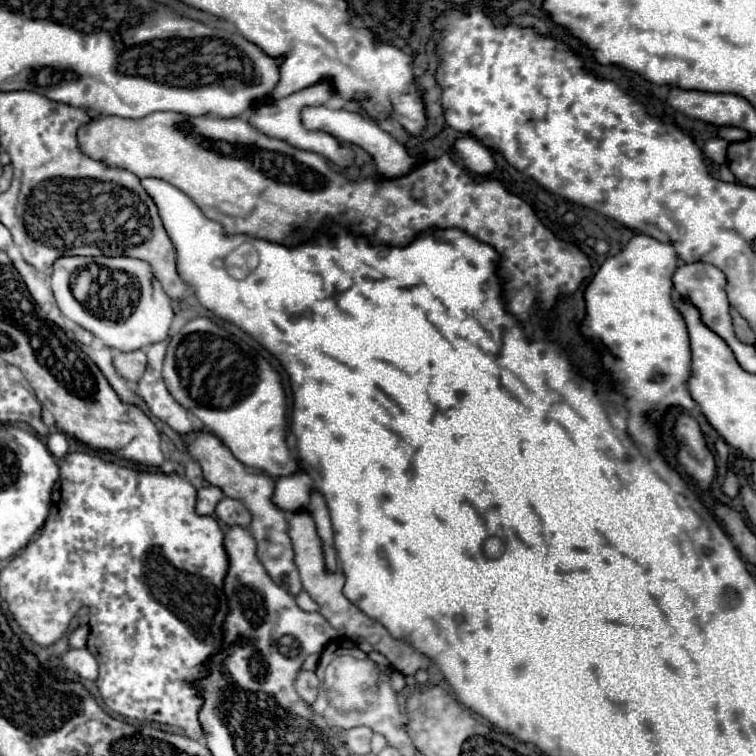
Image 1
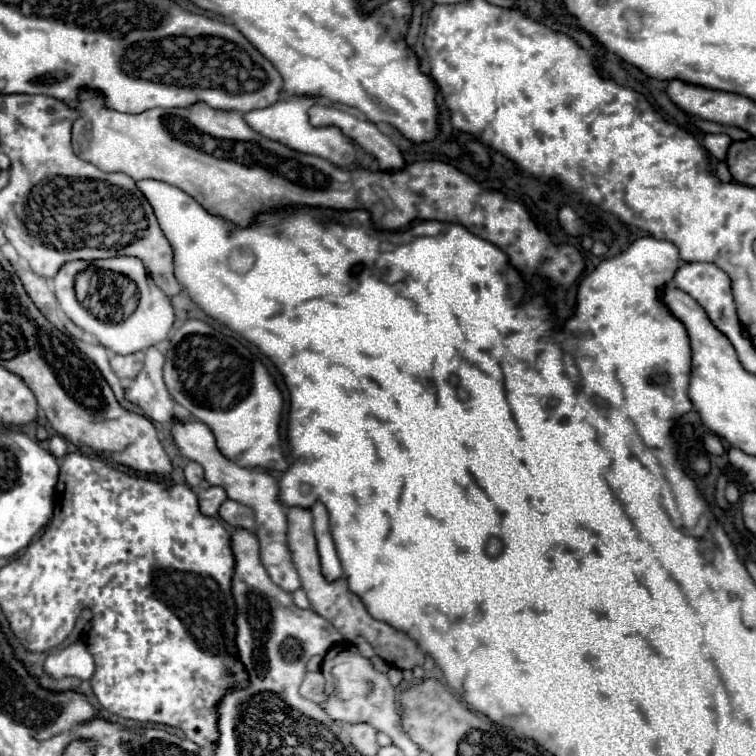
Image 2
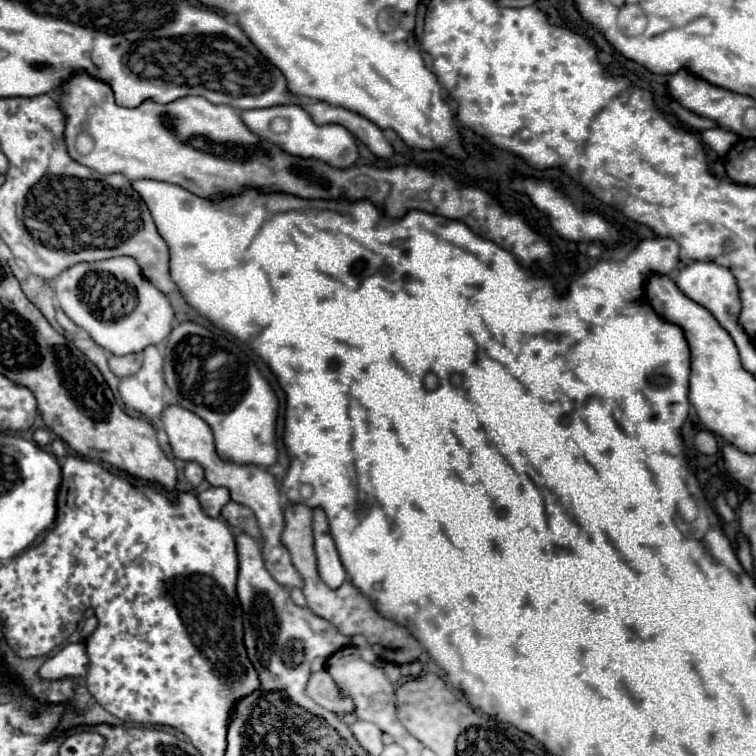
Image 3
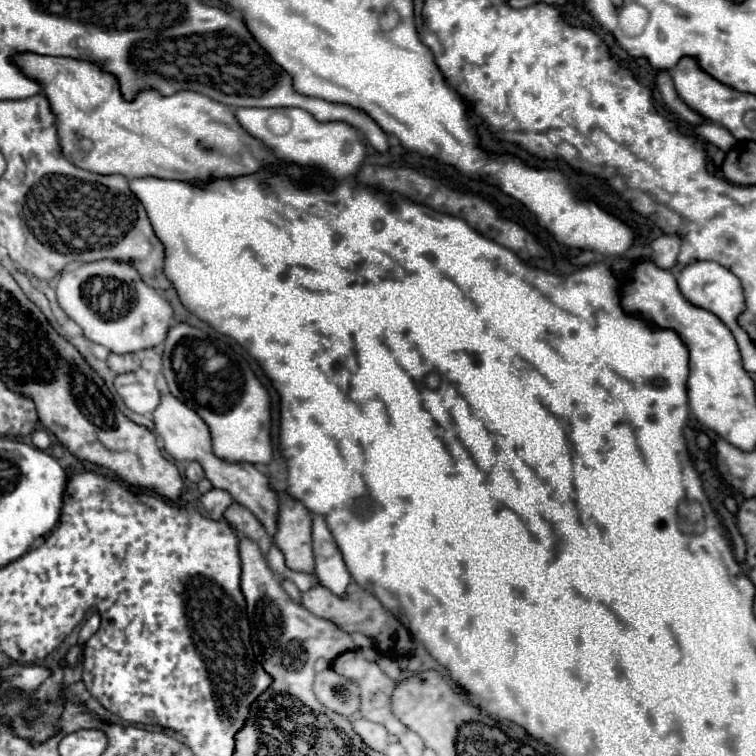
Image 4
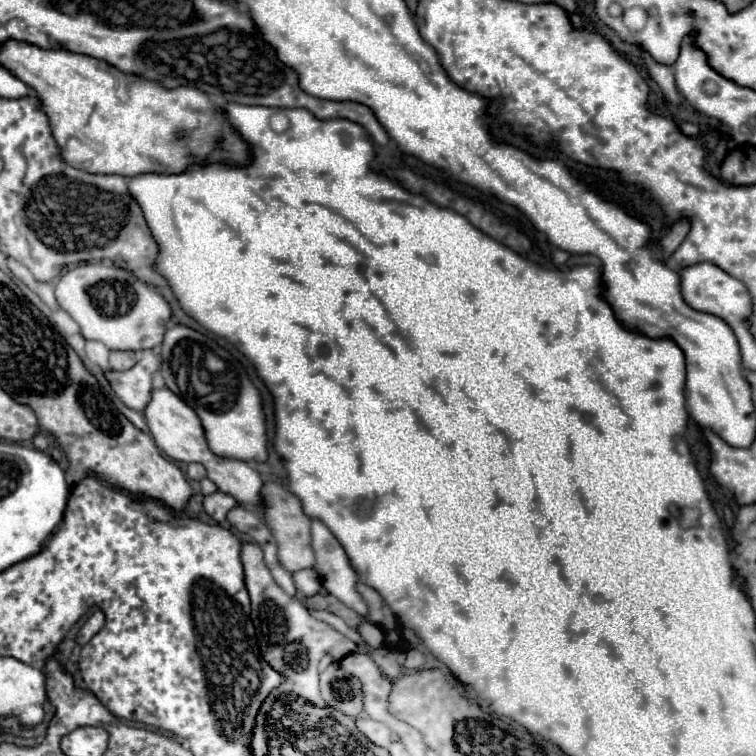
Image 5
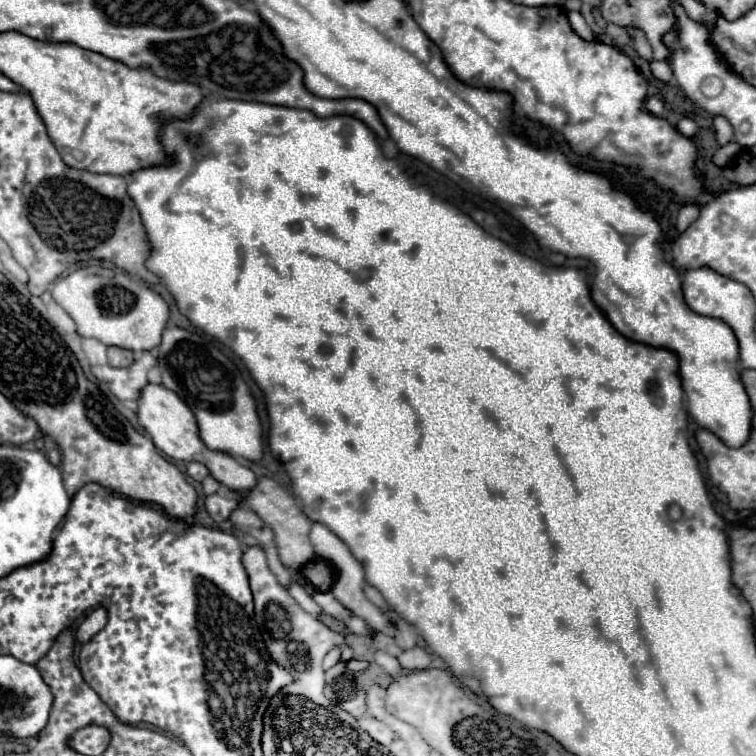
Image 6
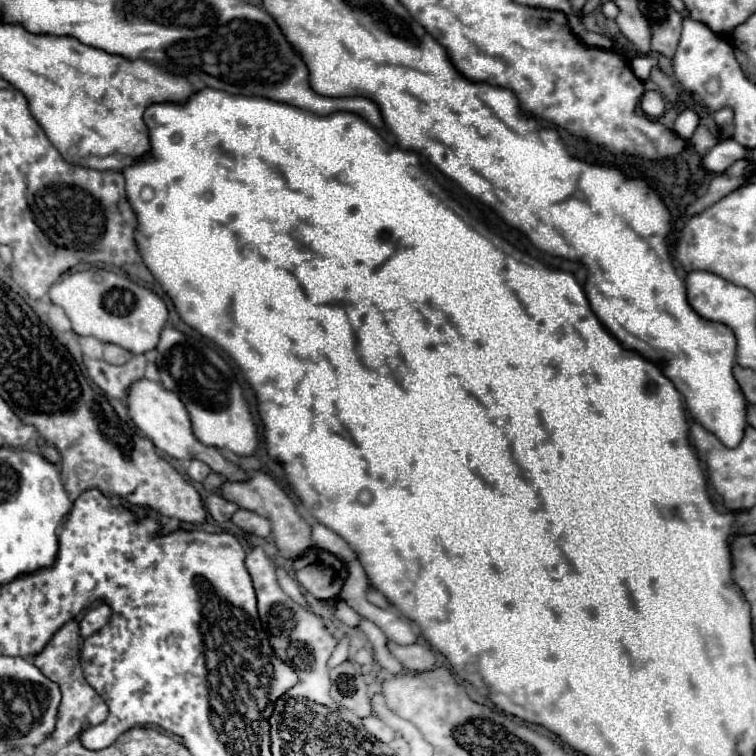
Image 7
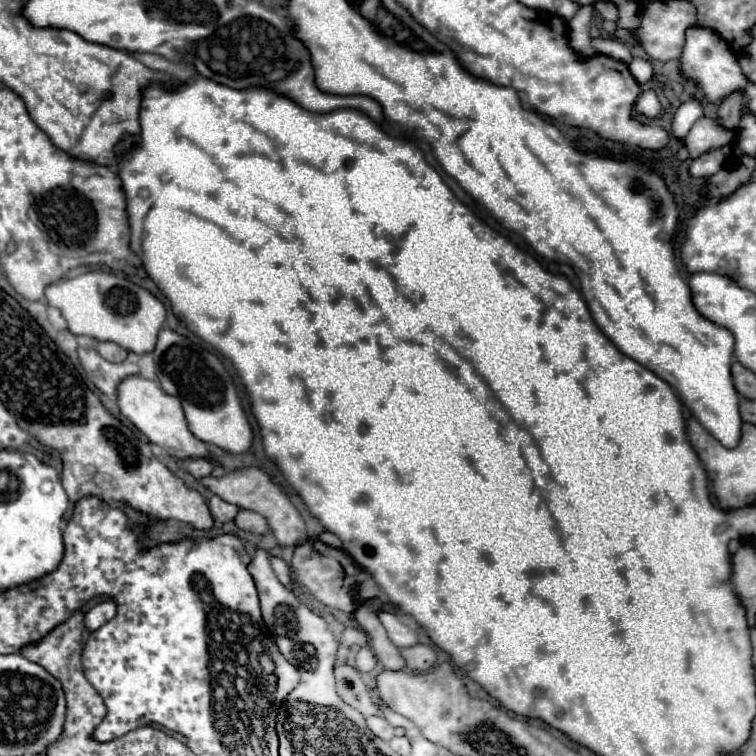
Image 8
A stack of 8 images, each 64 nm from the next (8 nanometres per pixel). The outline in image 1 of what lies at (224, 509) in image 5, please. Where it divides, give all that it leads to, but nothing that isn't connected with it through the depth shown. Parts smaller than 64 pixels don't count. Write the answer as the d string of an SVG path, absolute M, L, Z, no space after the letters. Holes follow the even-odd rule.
M206 486L198 490L198 502L196 502L196 512L198 514L214 514L216 504L224 498L224 492L216 486Z

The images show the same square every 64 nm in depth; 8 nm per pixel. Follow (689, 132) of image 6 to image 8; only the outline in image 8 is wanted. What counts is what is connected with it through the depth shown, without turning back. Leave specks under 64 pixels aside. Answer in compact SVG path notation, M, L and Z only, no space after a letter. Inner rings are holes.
M688 100L684 104L680 104L680 108L676 110L672 120L672 134L678 140L682 140L688 130L692 128L692 124L704 116L704 106L700 100Z

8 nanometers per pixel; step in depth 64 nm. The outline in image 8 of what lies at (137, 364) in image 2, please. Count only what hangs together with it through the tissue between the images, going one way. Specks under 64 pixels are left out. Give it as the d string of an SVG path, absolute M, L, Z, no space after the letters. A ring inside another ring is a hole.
M98 342L96 350L98 350L98 354L100 354L102 358L106 358L106 360L110 360L110 362L122 362L122 360L126 360L126 356L128 356L128 352L126 352L122 346L114 344L114 342Z

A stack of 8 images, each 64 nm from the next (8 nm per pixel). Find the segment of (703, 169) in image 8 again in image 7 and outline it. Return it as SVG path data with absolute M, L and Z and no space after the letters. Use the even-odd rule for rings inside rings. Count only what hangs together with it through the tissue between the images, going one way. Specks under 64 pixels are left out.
M724 140L716 144L700 162L700 166L708 172L724 172L728 166L732 166L736 160L746 158L746 150L734 142L734 140Z

